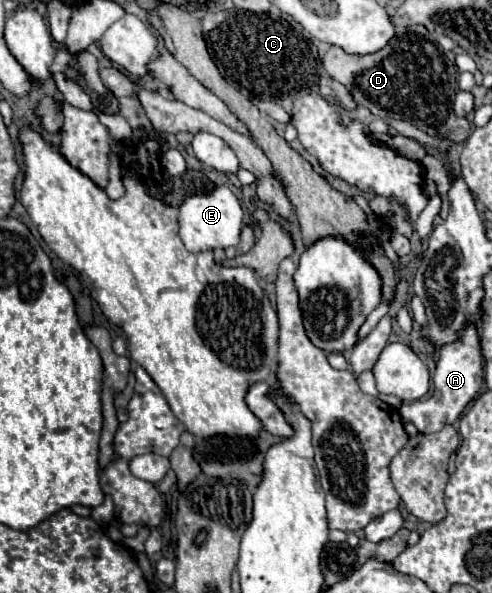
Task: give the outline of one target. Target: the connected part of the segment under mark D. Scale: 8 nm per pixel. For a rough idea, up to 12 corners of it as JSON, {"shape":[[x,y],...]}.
{"shape":[[423,25],[323,67],[377,117],[461,143],[455,63]]}

